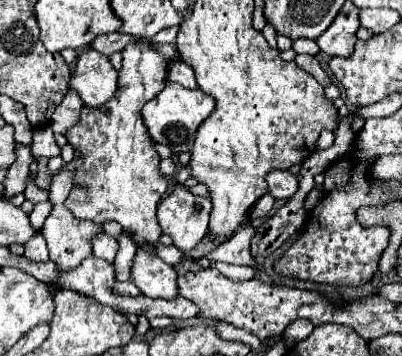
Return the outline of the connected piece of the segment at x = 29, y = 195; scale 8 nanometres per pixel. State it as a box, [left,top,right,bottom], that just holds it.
[23,178,49,204]

